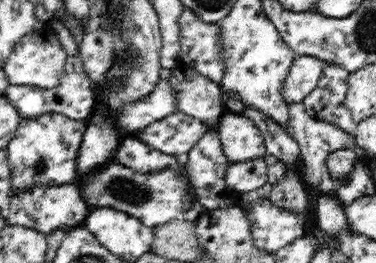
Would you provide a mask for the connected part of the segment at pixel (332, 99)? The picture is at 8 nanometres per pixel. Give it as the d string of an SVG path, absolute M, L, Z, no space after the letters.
M325 62L321 77L313 91L302 102L315 121L326 121L354 135L358 124L344 104L348 88L348 72L336 63Z

